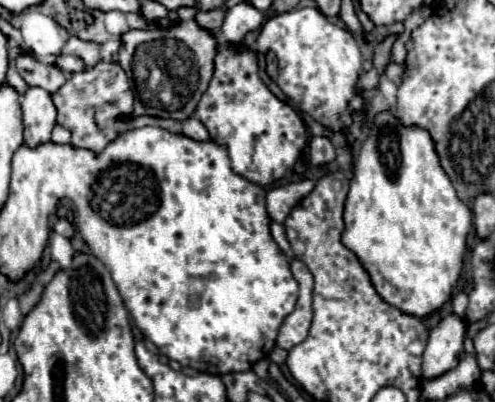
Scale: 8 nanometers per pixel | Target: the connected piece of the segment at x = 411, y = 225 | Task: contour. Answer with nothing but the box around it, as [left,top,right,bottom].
[342,113,472,319]

